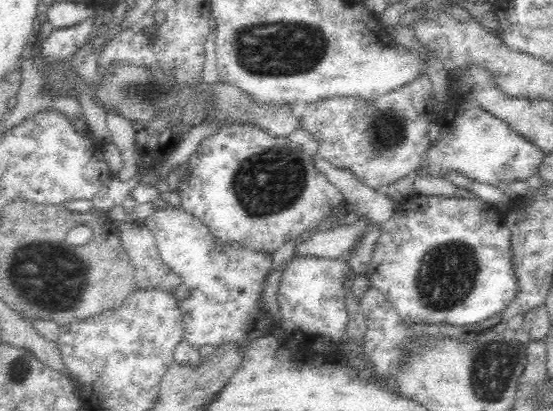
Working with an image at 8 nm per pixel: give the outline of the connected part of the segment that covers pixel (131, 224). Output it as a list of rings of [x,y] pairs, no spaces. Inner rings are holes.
[[[134,217],[116,222],[119,239],[136,268],[136,284],[140,287],[166,287],[174,291],[181,284],[181,276],[160,260],[155,234],[145,222]]]

